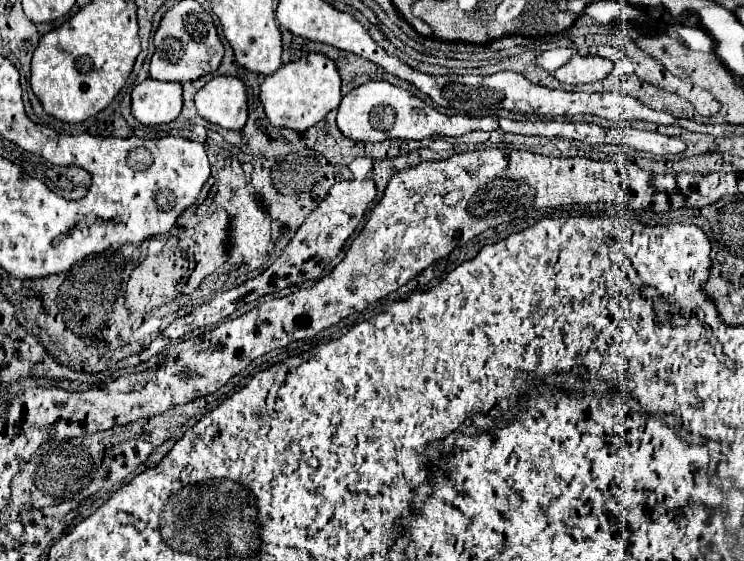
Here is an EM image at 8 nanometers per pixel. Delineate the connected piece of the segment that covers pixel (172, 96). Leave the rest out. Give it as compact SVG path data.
M146 78L132 90L132 114L138 122L168 124L182 110L182 84Z

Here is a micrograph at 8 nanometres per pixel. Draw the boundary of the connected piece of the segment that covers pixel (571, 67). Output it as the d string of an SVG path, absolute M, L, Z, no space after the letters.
M574 54L564 66L560 66L554 76L564 84L586 84L604 80L614 70L612 60L602 56L580 56Z

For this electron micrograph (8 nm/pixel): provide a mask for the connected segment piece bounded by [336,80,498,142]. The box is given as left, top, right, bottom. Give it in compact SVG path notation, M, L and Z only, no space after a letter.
M384 80L366 82L346 96L338 106L336 124L342 134L354 140L366 142L382 142L388 138L404 138L404 140L422 140L430 136L462 136L472 130L498 130L498 120L494 116L472 118L472 116L446 116L434 110L432 106L418 100L408 90L394 86Z

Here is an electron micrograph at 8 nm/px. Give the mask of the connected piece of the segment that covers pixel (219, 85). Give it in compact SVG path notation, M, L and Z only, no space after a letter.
M214 76L194 96L200 116L228 130L240 130L248 118L246 88L236 76Z

